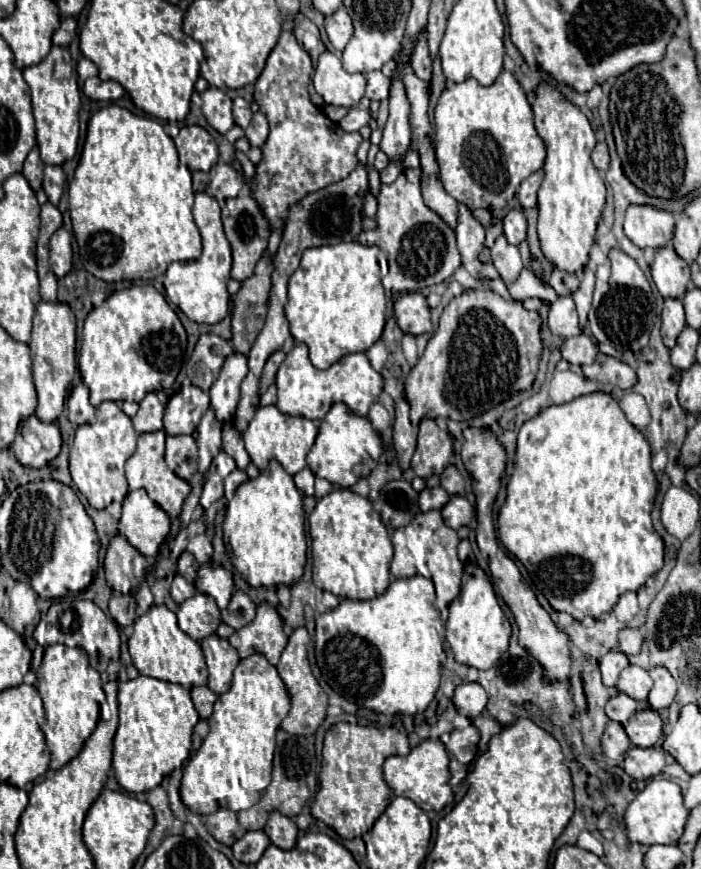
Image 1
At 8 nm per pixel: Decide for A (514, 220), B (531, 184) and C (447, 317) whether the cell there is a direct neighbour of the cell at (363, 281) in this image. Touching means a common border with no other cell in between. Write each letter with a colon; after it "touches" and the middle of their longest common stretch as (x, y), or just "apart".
A: apart
B: apart
C: apart

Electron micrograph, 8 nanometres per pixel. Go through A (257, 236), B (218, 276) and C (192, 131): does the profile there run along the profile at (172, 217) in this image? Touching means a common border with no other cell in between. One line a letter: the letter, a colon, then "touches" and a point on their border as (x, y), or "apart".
A: apart
B: touches (200, 239)
C: touches (178, 157)

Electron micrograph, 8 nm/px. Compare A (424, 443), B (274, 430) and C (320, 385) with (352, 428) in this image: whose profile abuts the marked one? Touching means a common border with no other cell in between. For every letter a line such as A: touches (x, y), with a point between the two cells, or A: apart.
A: apart
B: touches (313, 443)
C: touches (344, 405)

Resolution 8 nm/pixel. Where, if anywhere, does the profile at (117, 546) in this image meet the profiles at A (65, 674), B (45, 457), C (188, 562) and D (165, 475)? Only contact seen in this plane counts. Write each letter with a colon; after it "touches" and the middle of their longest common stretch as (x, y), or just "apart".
A: apart
B: apart
C: apart
D: apart

